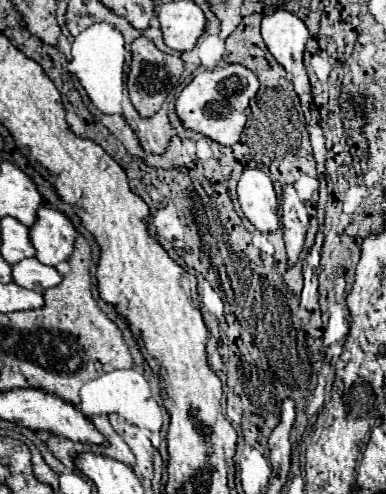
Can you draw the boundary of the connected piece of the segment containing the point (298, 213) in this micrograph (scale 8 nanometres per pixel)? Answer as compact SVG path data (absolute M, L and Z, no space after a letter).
M284 185L282 189L282 225L284 225L288 263L294 265L304 245L304 237L308 229L308 213L292 185Z

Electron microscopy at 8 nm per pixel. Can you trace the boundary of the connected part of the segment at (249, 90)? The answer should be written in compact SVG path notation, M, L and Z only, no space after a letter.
M238 63L224 69L202 71L184 87L180 97L176 99L176 113L186 129L210 137L220 145L234 145L244 131L250 113L250 99L256 97L258 85L260 83L256 75Z

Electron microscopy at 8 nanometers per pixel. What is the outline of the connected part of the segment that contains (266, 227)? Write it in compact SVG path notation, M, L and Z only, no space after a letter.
M246 169L238 179L238 201L246 219L258 231L276 231L280 227L278 199L270 177L260 169Z

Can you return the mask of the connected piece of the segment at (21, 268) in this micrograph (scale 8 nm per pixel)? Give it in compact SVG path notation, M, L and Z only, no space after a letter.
M34 257L22 259L12 265L12 279L16 285L38 291L38 293L44 293L46 289L56 287L62 281L60 273L54 267L44 265Z

